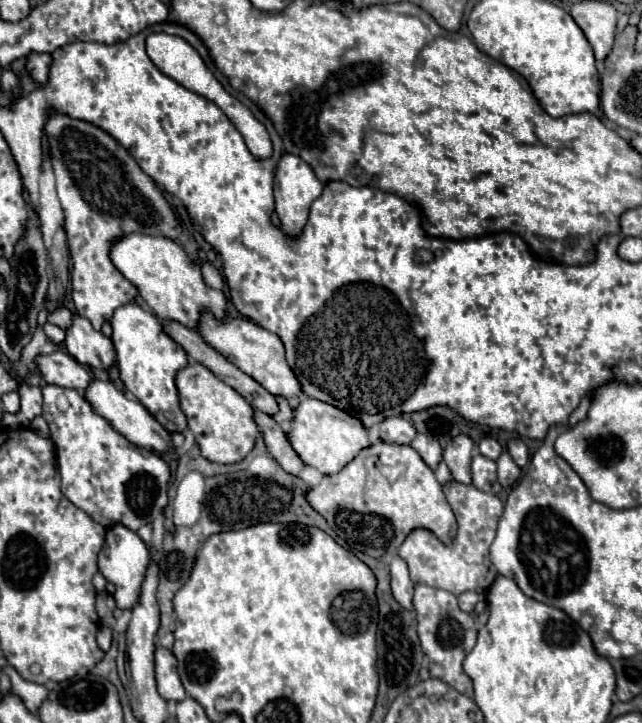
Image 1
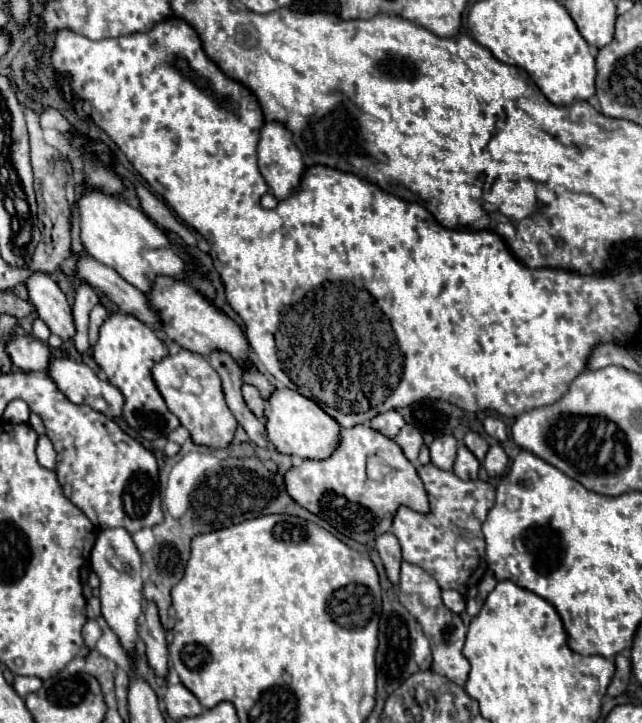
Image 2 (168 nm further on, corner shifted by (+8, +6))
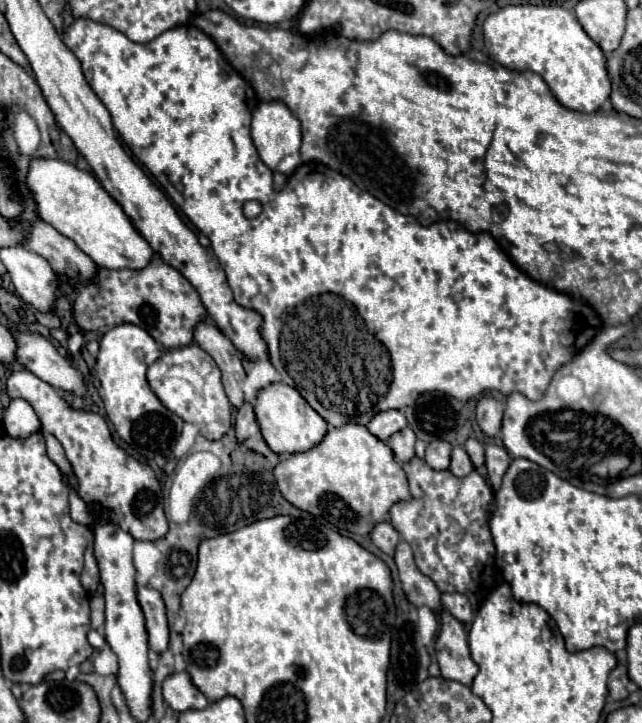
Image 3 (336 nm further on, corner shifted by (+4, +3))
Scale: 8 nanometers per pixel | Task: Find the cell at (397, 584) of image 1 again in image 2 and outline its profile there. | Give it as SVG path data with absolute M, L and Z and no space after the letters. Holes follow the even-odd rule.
M383 534L377 538L377 552L383 560L385 574L393 582L393 586L399 584L399 572L401 572L401 546L393 534Z

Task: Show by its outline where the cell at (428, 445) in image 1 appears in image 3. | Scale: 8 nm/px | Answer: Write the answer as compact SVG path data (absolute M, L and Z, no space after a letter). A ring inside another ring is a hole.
M405 427L405 429L401 429L399 433L393 433L391 437L389 437L389 441L387 441L387 445L393 449L393 453L395 453L395 459L399 461L399 463L407 463L411 457L415 457L415 433L409 429L409 427Z

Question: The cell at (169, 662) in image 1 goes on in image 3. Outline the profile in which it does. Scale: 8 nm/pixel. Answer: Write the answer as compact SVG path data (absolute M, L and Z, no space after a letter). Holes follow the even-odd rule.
M137 585L137 601L145 615L145 625L149 633L149 649L155 653L163 653L169 641L167 617L165 617L165 603L161 593L149 585Z

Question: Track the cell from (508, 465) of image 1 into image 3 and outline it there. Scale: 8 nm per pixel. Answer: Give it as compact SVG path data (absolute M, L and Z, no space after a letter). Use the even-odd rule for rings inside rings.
M493 443L485 445L485 465L487 465L487 471L489 471L489 483L491 483L493 491L499 489L501 479L507 471L509 463L511 463L511 457L503 447L493 445Z

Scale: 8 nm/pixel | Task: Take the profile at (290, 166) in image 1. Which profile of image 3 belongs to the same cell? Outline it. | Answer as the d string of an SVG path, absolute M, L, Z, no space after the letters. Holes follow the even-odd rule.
M261 101L257 105L257 109L253 111L253 121L251 121L251 137L259 151L261 161L269 169L291 175L299 167L299 163L301 163L301 155L299 155L301 129L299 129L299 121L295 121L295 117L287 109L287 105L283 105L283 101Z

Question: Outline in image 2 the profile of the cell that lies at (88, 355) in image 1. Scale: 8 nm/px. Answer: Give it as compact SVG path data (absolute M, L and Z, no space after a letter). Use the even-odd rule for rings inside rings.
M35 272L27 280L27 290L31 302L37 308L39 318L49 326L49 330L57 334L63 342L73 340L75 336L73 312L55 280L51 280L49 274Z

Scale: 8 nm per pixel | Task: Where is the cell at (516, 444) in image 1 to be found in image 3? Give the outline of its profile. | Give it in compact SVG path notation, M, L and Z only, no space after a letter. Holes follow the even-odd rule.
M485 395L477 401L477 425L491 437L499 433L499 421L503 419L503 403L491 395Z

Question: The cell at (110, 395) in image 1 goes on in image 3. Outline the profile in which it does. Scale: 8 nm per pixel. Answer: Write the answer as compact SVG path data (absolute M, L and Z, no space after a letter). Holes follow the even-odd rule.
M11 327L9 331L17 343L15 357L27 371L57 389L67 389L77 397L85 395L87 387L81 373L57 353L55 345L47 337L43 337L41 333L19 331L15 327Z

